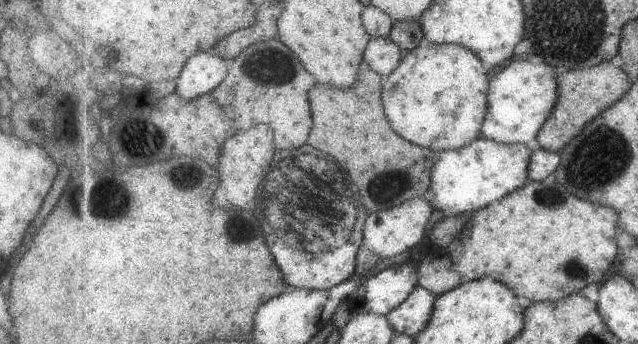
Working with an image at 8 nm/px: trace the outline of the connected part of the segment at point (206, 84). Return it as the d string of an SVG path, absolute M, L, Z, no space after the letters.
M213 52L195 54L185 64L178 77L178 87L175 93L186 100L200 98L214 91L225 81L228 71L227 63L221 56Z

